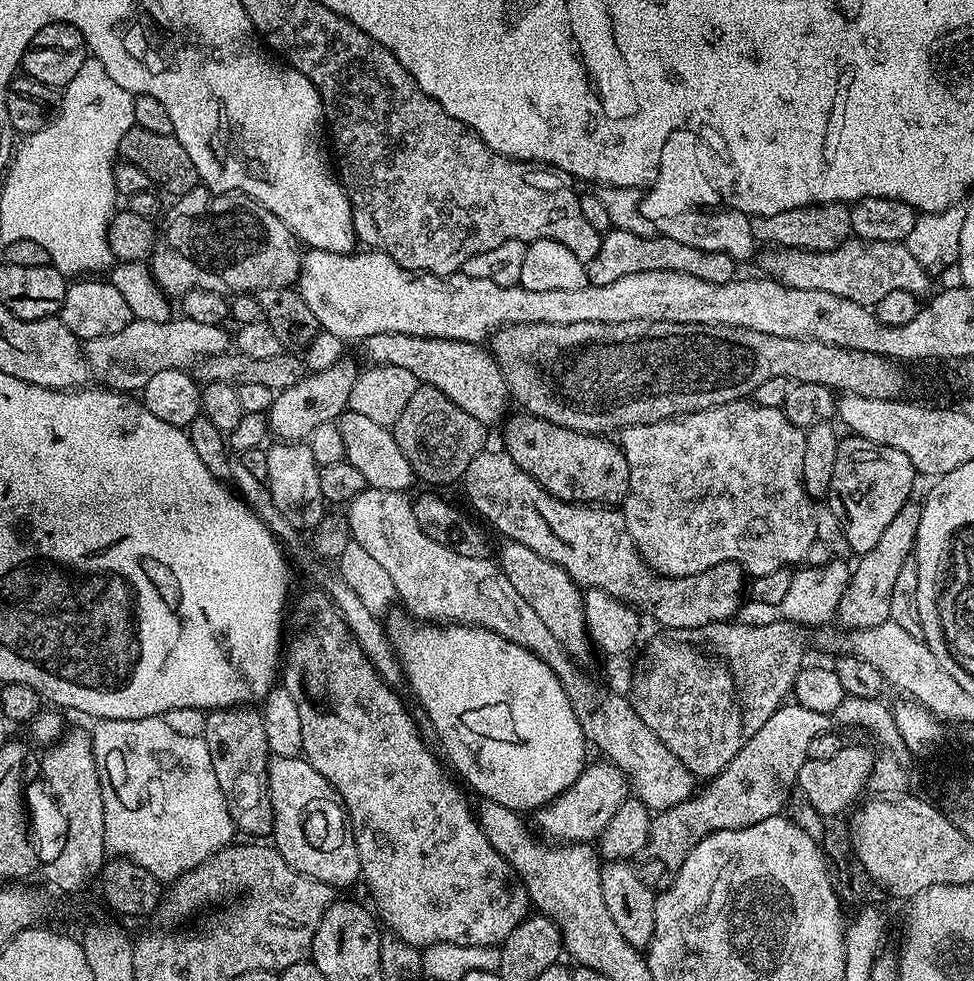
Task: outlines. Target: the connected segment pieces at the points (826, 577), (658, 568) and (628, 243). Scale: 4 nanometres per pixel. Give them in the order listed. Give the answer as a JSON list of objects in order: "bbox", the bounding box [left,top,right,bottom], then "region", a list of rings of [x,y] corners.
[{"bbox":[735,558,851,628],"region":[[[832,558],[823,566],[804,566],[797,569],[792,574],[786,595],[778,604],[765,604],[747,599],[741,603],[735,614],[735,623],[768,626],[776,621],[790,621],[806,628],[817,628],[833,621],[851,576],[851,567],[845,564],[847,563],[843,559]]]},{"bbox":[618,398,816,578],"region":[[[748,398],[720,404],[717,408],[687,412],[684,416],[673,416],[670,420],[659,420],[653,424],[639,424],[623,429],[619,433],[618,443],[624,449],[626,462],[630,466],[630,486],[622,511],[626,518],[626,526],[630,530],[630,538],[634,538],[636,548],[648,566],[662,576],[689,576],[702,570],[710,570],[719,564],[739,564],[745,573],[753,578],[770,574],[779,568],[791,569],[807,561],[810,546],[816,540],[816,531],[812,513],[813,501],[806,494],[802,482],[802,457],[806,450],[804,434],[805,429],[788,421],[783,408],[762,406]]]},{"bbox":[587,228,738,286],"region":[[[612,228],[603,233],[600,252],[593,260],[587,261],[587,265],[588,282],[594,286],[610,286],[610,282],[618,282],[618,278],[626,278],[626,274],[642,274],[646,270],[685,272],[715,284],[725,284],[738,276],[737,261],[731,260],[726,254],[698,250],[694,246],[686,246],[686,242],[676,242],[669,236],[639,236],[621,228]]]}]

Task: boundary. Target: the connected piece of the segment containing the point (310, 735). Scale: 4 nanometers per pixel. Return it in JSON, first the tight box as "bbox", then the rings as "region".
{"bbox":[282,590,530,950],"region":[[[323,590],[315,591],[304,592],[297,600],[295,597],[291,601],[290,615],[286,620],[290,635],[287,637],[286,651],[282,656],[282,687],[290,690],[290,698],[294,698],[298,706],[298,715],[302,718],[303,755],[310,762],[310,766],[314,766],[314,770],[318,770],[318,774],[322,774],[322,778],[330,782],[332,789],[340,796],[340,803],[344,805],[352,837],[358,846],[362,884],[368,887],[369,894],[376,899],[375,911],[383,927],[391,935],[402,938],[402,942],[410,942],[421,950],[430,947],[431,944],[457,944],[463,948],[491,948],[503,944],[504,939],[530,915],[528,892],[519,879],[514,878],[514,870],[508,865],[507,860],[502,858],[502,854],[498,854],[498,850],[494,850],[494,846],[490,846],[486,834],[480,829],[480,822],[476,819],[473,805],[471,803],[468,805],[468,800],[464,797],[465,789],[453,779],[449,769],[442,763],[441,757],[439,755],[436,757],[428,749],[428,744],[420,737],[420,732],[416,729],[407,706],[400,701],[400,696],[396,693],[397,689],[387,684],[378,674],[378,670],[374,670],[362,646],[358,646],[350,626],[346,626],[342,614],[334,606],[330,597]]]}

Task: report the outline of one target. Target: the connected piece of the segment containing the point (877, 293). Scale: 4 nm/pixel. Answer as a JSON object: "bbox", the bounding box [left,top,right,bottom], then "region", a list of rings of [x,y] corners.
{"bbox":[759,238,930,306],"region":[[[850,238],[829,252],[803,252],[797,248],[772,248],[762,252],[759,253],[760,268],[764,271],[761,273],[788,288],[826,290],[826,294],[838,294],[838,298],[850,298],[850,302],[869,306],[886,298],[892,290],[906,290],[918,298],[929,295],[930,273],[914,259],[904,242],[895,244]]]}

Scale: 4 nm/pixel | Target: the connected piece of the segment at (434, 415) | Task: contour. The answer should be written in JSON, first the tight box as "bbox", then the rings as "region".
{"bbox":[391,386,486,486],"region":[[[417,386],[410,402],[406,402],[406,410],[398,414],[398,422],[391,425],[391,430],[398,446],[402,446],[402,454],[406,454],[406,462],[410,462],[410,466],[416,471],[417,481],[425,480],[428,483],[425,485],[428,486],[452,484],[455,480],[457,483],[470,466],[470,462],[474,462],[476,455],[485,451],[486,448],[484,444],[485,425],[480,424],[478,419],[472,418],[470,414],[466,414],[441,390],[427,386]]]}

